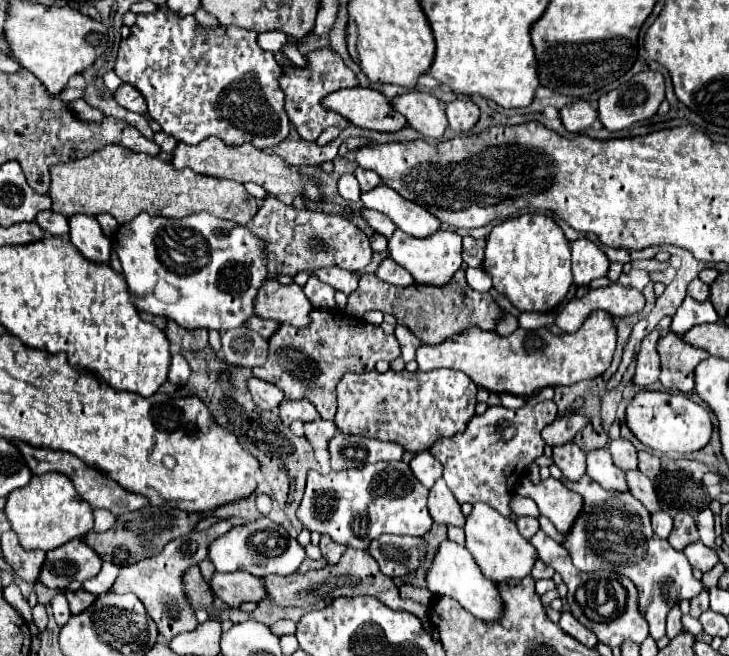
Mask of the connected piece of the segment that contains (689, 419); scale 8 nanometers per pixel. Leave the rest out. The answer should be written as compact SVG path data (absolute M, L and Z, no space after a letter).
M639 391L627 405L625 423L645 447L661 455L699 451L709 443L713 429L709 413L701 405L687 395L671 395L667 391Z

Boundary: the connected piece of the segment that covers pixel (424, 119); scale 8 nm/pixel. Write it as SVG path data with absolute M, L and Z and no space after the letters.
M421 91L405 93L393 99L393 107L395 111L407 117L407 123L415 131L423 133L429 139L439 139L447 129L445 105L429 93Z

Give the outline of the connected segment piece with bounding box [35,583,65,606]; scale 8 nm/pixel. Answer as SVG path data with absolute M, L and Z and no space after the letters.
M40 583L35 584L35 591L38 597L38 603L48 605L50 601L59 593L65 593L65 589L48 589Z

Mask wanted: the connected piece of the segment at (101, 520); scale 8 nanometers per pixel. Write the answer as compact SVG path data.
M95 509L95 527L93 531L97 533L103 533L107 529L111 529L111 525L115 523L115 515L107 509Z

